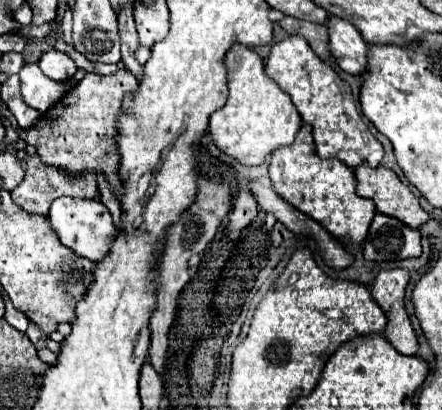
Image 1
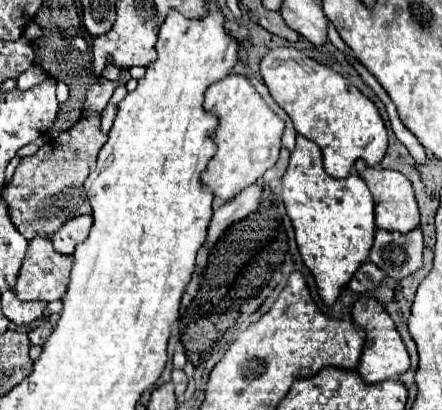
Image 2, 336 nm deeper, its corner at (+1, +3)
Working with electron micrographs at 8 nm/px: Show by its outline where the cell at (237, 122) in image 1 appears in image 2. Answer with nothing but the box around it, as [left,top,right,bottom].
[201,74,285,200]

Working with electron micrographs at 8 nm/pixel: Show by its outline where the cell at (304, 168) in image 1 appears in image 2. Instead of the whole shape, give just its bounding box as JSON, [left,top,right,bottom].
[283,134,375,306]

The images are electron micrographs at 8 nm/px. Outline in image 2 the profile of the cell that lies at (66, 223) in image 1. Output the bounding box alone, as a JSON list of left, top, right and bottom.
[53,216,93,256]

